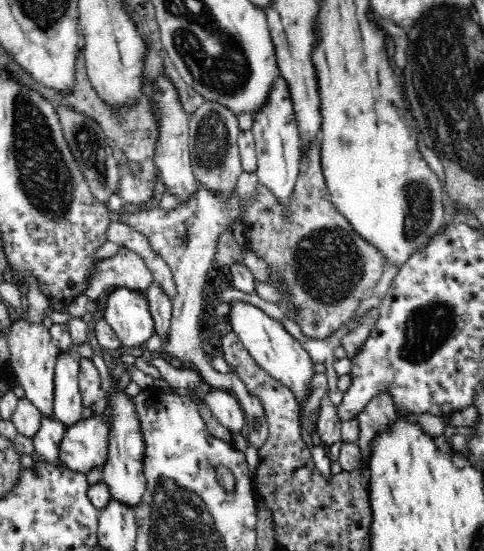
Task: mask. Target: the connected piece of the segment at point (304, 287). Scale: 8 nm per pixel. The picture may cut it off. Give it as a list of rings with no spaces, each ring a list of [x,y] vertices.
[[[315,144],[315,148],[311,148],[311,152],[307,152],[307,155],[305,161],[302,158],[294,188],[293,206],[291,206],[293,214],[289,218],[282,216],[283,208],[260,183],[257,185],[257,194],[254,199],[249,199],[246,202],[242,217],[246,228],[246,248],[250,248],[256,256],[267,262],[268,272],[278,268],[279,276],[286,280],[292,292],[291,295],[294,296],[294,304],[298,304],[299,308],[302,308],[302,311],[299,311],[299,319],[303,317],[303,320],[298,323],[301,332],[309,338],[323,340],[338,330],[341,324],[348,323],[357,314],[363,300],[371,298],[372,290],[385,272],[386,266],[384,266],[383,257],[380,256],[376,248],[360,239],[332,203],[320,162],[319,146]]]

